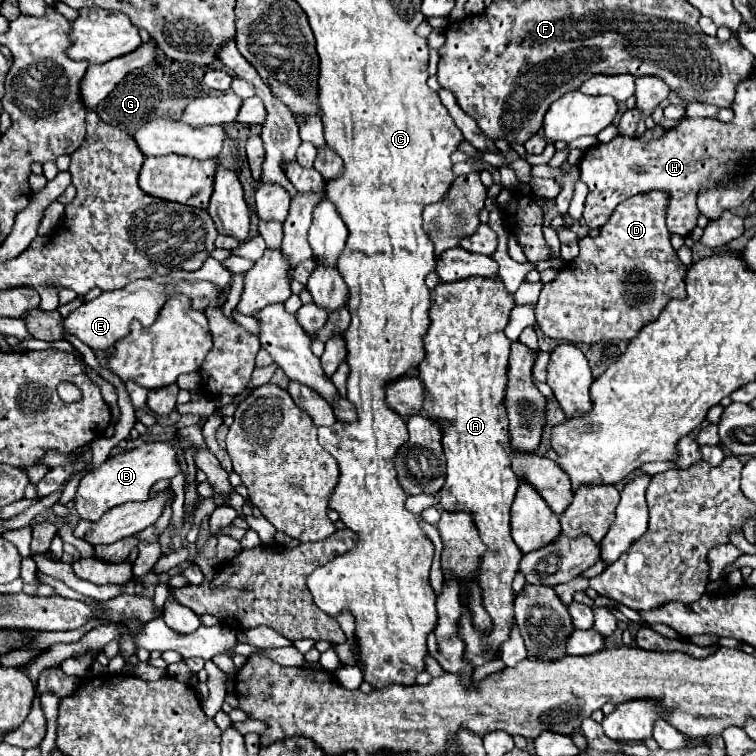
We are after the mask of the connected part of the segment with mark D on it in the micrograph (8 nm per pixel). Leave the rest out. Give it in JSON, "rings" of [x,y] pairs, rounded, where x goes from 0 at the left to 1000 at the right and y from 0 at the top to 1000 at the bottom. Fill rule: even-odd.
{"rings":[[[864,251],[864,254],[845,257],[845,259],[835,259],[824,270],[819,270],[813,275],[811,286],[795,302],[795,310],[790,315],[774,312],[771,317],[766,317],[766,325],[769,325],[766,339],[761,344],[750,347],[750,352],[745,357],[739,357],[737,368],[731,373],[721,376],[718,384],[716,384],[716,392],[713,392],[713,399],[710,399],[710,407],[708,407],[708,418],[710,418],[713,434],[716,434],[716,439],[721,444],[734,447],[734,450],[745,450],[745,452],[755,452],[755,455],[784,455],[784,452],[800,452],[800,450],[835,450],[835,447],[840,447],[848,439],[851,431],[856,431],[858,426],[869,423],[869,418],[885,402],[885,397],[890,397],[890,394],[906,394],[906,352],[898,347],[893,331],[885,323],[885,312],[888,310],[885,310],[885,304],[880,299],[882,272],[885,272],[885,257],[880,251]]]}

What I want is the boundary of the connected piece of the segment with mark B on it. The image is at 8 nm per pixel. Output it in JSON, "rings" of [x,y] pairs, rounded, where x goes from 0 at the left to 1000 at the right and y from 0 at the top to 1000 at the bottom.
{"rings":[[[192,585],[187,593],[176,593],[157,603],[144,603],[134,616],[120,622],[104,640],[97,659],[99,675],[107,688],[128,690],[142,675],[165,664],[189,664],[197,659],[197,648],[216,632],[229,632],[237,624],[231,593],[216,585]]]}

